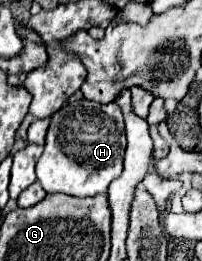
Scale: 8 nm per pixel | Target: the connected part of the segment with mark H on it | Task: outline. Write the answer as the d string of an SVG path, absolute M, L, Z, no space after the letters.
M87 99L65 103L51 117L45 149L37 161L37 179L47 193L65 193L73 197L107 193L109 183L121 175L125 147L125 121L115 101L107 105Z

